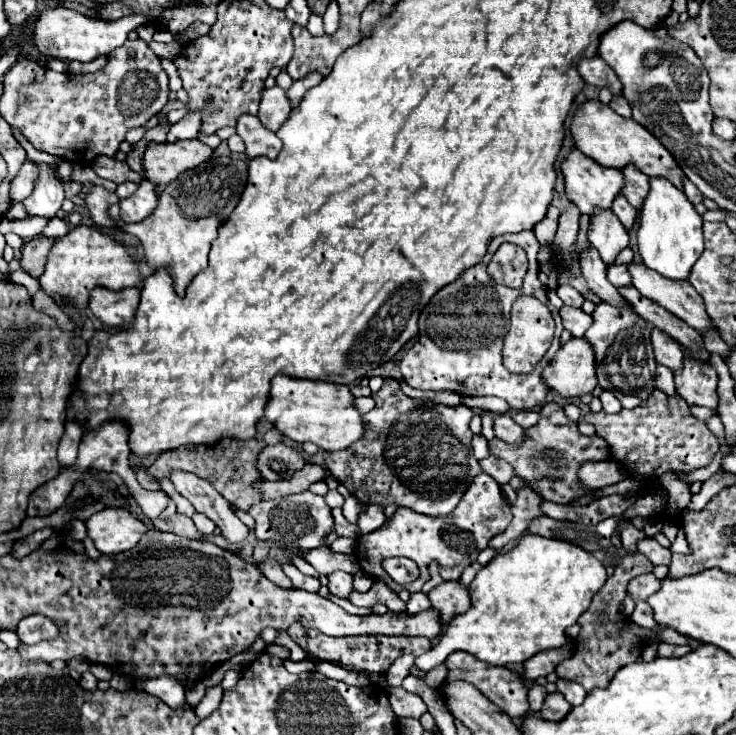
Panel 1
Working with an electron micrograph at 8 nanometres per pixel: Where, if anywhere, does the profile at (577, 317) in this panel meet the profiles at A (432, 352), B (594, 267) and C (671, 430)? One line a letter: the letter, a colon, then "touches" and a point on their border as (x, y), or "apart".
A: touches (560, 319)
B: apart
C: apart

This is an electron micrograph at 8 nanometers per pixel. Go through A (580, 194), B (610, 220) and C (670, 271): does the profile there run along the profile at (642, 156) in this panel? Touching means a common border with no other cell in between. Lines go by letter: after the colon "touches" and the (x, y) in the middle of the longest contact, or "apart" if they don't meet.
A: touches (595, 160)
B: apart
C: touches (667, 179)

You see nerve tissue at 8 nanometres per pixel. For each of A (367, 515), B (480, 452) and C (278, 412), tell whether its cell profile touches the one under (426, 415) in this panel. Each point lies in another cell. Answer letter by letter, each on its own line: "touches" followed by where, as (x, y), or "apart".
A: touches (373, 504)
B: touches (474, 457)
C: touches (352, 443)

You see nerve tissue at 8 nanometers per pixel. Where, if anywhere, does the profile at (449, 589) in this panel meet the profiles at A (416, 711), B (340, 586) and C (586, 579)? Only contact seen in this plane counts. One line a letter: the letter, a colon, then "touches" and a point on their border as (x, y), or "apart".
A: apart
B: apart
C: touches (464, 611)

